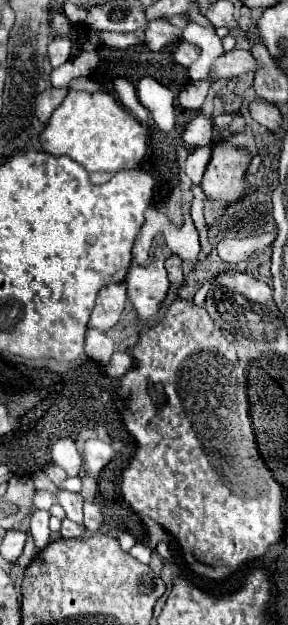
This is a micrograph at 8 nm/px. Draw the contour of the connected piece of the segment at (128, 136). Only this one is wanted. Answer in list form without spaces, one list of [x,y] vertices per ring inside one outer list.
[[[70,90],[60,108],[52,114],[50,122],[40,134],[42,150],[54,156],[70,156],[80,162],[88,172],[120,172],[136,168],[148,150],[146,130],[128,114],[112,94],[92,94]]]

